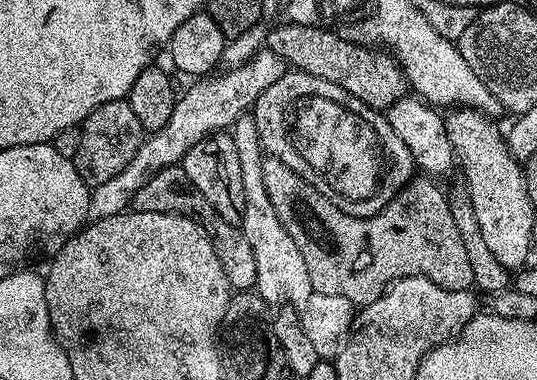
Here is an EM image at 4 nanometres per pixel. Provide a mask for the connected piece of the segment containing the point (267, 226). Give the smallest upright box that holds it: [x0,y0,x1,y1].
[229,114,313,309]

